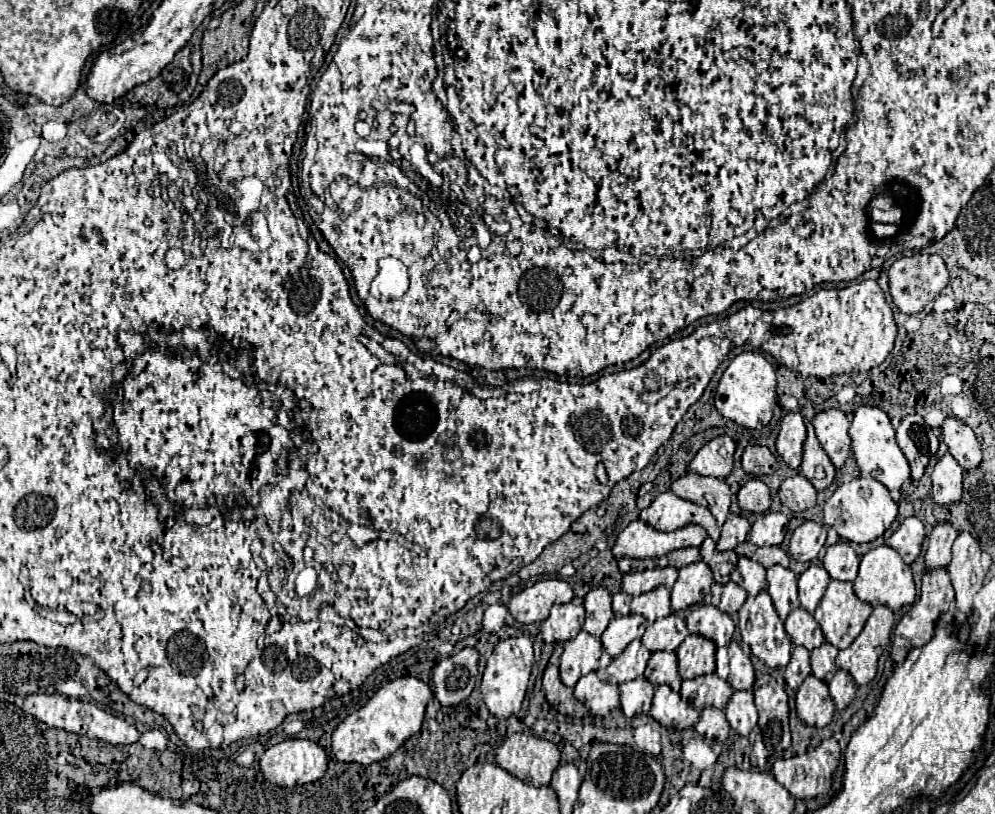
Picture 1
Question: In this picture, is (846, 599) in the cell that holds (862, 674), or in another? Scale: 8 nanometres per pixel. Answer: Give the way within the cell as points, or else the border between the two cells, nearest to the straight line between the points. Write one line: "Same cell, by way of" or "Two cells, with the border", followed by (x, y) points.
Two cells, with the border (839, 650), (849, 648), (852, 642), (858, 638), (870, 614), (873, 612), (873, 607)

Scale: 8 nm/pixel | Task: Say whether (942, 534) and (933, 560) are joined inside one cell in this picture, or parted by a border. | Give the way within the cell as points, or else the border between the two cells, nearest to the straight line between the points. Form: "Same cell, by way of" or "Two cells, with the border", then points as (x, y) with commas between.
Same cell, by way of (935, 547)

